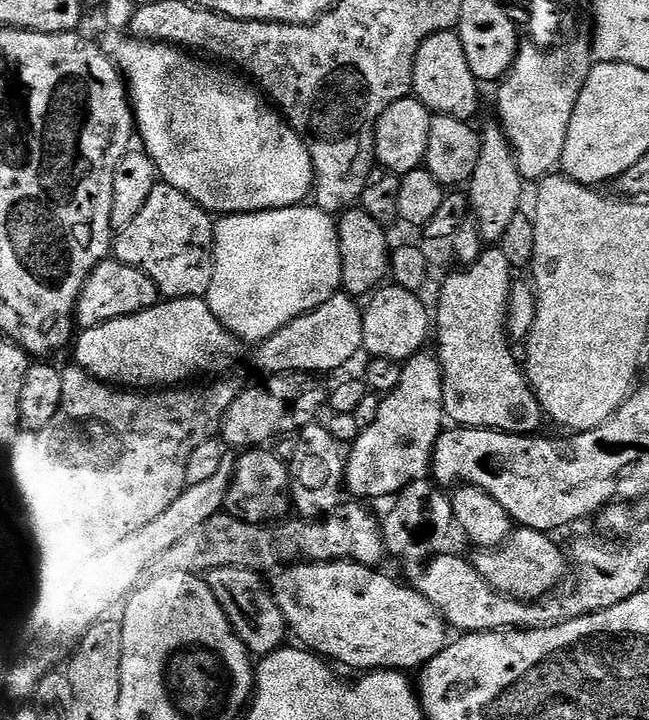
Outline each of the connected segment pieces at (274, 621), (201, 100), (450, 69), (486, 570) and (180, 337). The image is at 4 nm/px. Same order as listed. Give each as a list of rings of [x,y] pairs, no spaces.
[[[214,568],[206,576],[214,598],[222,606],[232,629],[239,634],[240,640],[253,657],[271,656],[277,648],[285,647],[290,629],[282,610],[278,606],[273,589],[264,585],[265,577],[250,568]]]
[[[131,34],[108,37],[106,51],[126,81],[134,124],[139,139],[140,136],[144,139],[143,151],[156,163],[163,183],[174,186],[174,190],[186,194],[210,214],[295,208],[313,195],[316,171],[304,137],[292,129],[283,115],[243,75],[235,71],[223,72],[215,68],[220,67],[215,63],[205,62],[175,44],[138,40]]]
[[[455,31],[436,32],[418,50],[418,58],[414,62],[414,78],[412,92],[415,99],[422,101],[429,112],[437,116],[449,116],[459,120],[475,121],[476,111],[480,108],[480,88],[476,76],[470,70],[470,62],[466,62],[466,50],[462,50],[462,42]]]
[[[517,527],[509,534],[496,548],[476,548],[471,553],[470,559],[472,565],[478,570],[478,574],[482,574],[482,578],[494,590],[498,590],[503,596],[509,596],[515,600],[523,600],[525,602],[539,602],[546,596],[553,595],[557,591],[556,583],[563,578],[564,575],[569,575],[570,560],[564,552],[555,544],[553,537],[546,532],[538,530],[530,530],[529,528]]]
[[[193,298],[191,300],[169,299],[145,312],[123,316],[117,320],[107,320],[97,328],[83,329],[75,337],[75,348],[75,363],[85,368],[97,380],[103,380],[104,383],[113,386],[123,386],[128,390],[160,390],[165,386],[183,385],[191,381],[188,379],[198,375],[199,372],[223,373],[220,371],[231,366],[232,359],[239,354],[242,344],[232,333],[224,329],[222,322],[218,322],[218,318],[210,310],[207,299]]]

